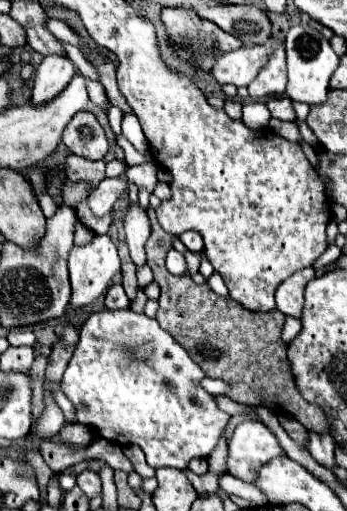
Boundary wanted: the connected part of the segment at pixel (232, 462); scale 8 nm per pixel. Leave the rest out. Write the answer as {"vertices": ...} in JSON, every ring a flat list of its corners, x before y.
{"vertices":[[243,421,227,441,227,473,253,483,259,467,279,455,285,455,285,451,261,421]]}

